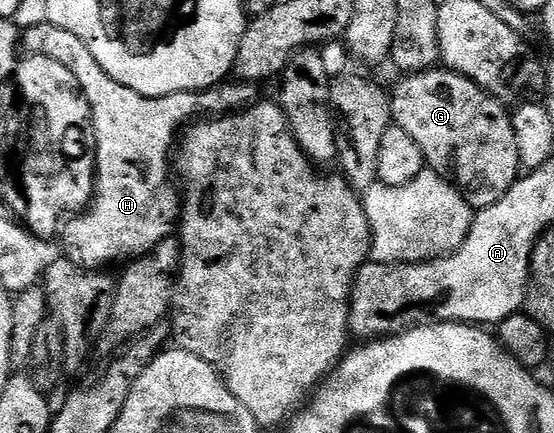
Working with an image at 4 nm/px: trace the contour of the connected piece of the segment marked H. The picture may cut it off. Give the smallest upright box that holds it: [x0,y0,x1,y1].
[20,23,258,270]

